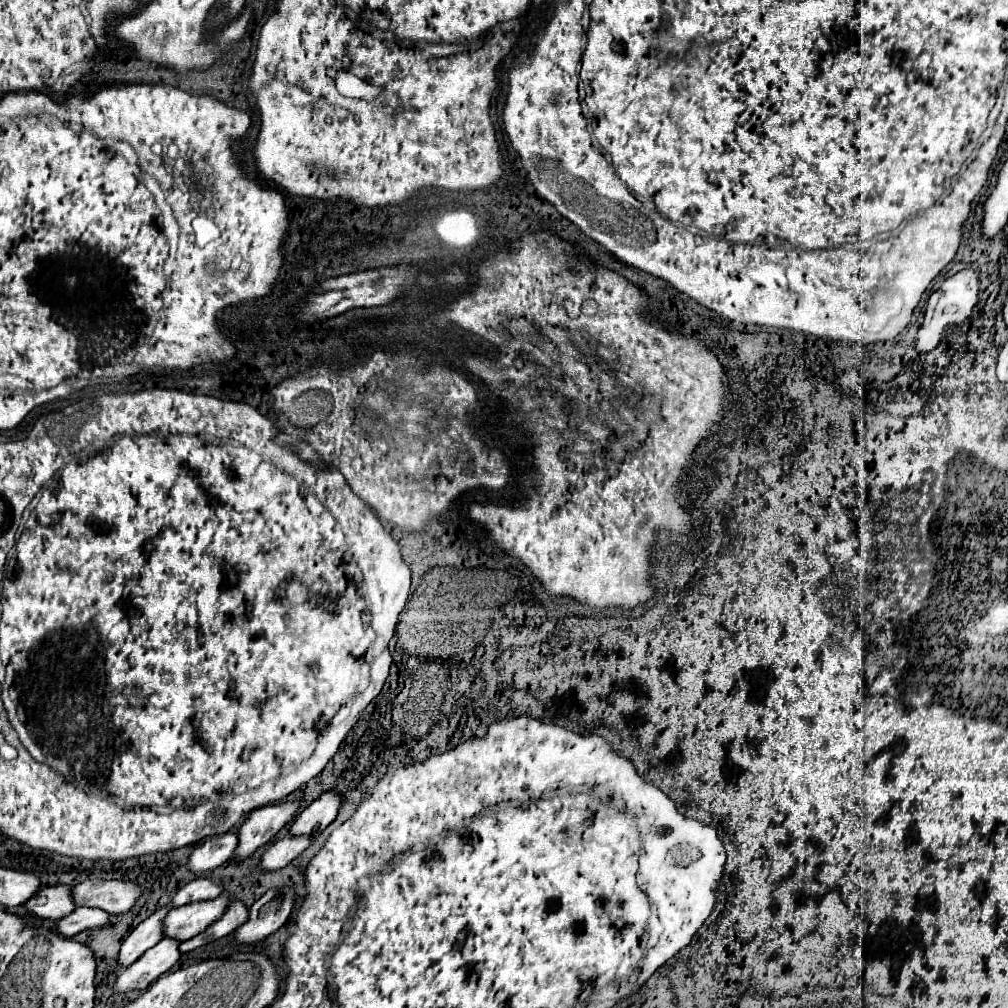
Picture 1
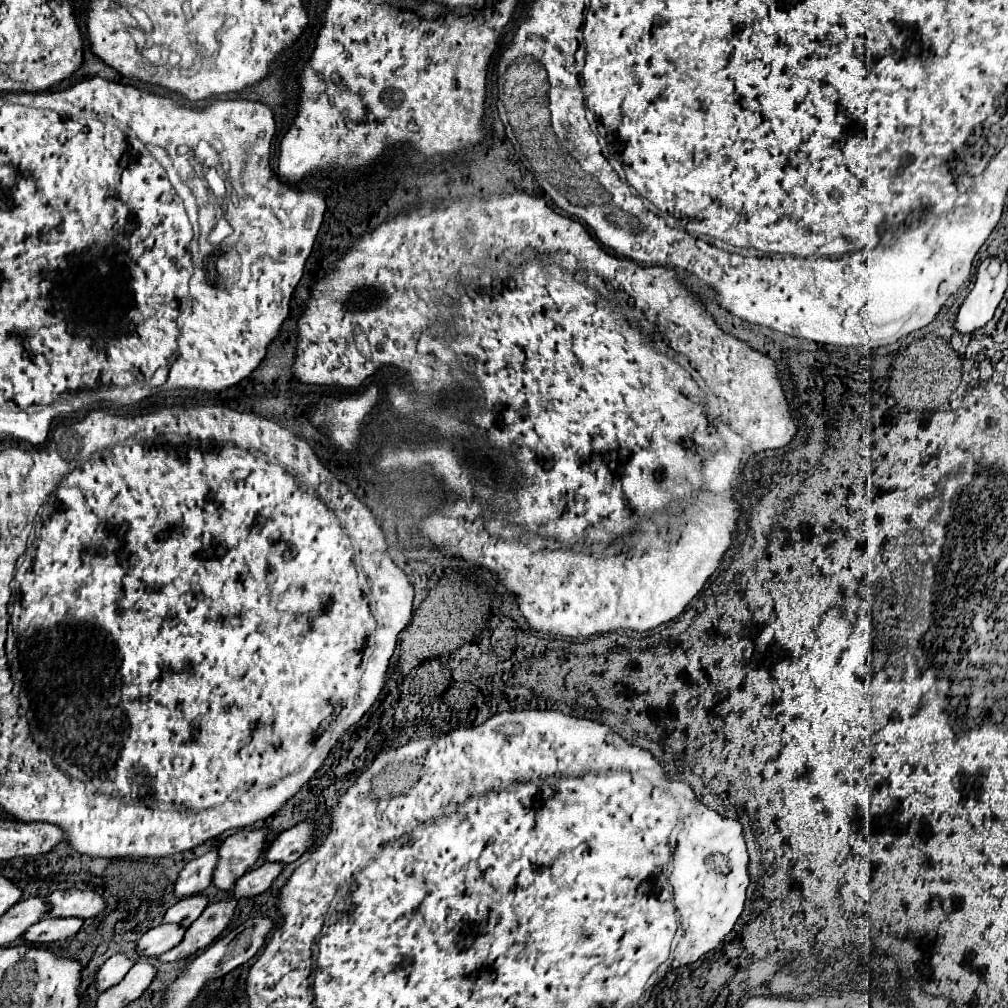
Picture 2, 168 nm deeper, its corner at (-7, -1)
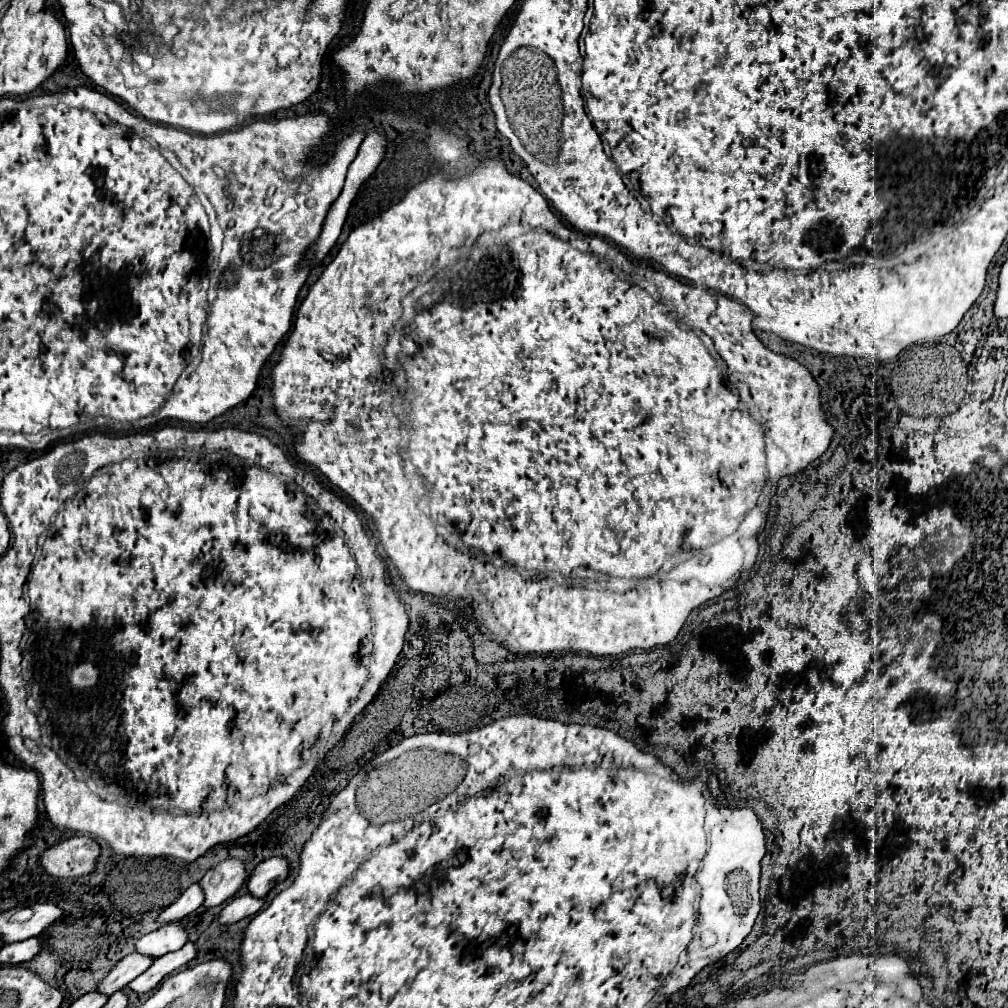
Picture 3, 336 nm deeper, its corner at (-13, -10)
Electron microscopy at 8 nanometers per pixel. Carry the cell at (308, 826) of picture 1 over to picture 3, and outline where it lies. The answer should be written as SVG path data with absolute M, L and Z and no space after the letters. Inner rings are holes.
M270 858L260 862L254 872L250 874L246 886L248 886L248 894L252 894L254 898L264 898L270 888L282 880L286 880L288 876L288 860L286 858Z

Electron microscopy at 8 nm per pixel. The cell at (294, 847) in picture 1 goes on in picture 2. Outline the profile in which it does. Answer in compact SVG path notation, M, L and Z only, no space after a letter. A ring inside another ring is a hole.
M266 861L264 865L248 871L244 877L238 879L236 889L234 889L234 897L242 899L242 897L254 897L254 895L264 893L266 889L270 889L270 885L282 873L282 869L284 869L284 863Z

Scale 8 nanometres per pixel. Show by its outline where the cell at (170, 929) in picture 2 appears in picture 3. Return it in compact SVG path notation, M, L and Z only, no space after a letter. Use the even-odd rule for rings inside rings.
M130 954L126 958L122 958L110 972L106 978L102 978L98 984L96 984L96 992L100 994L106 994L106 996L112 996L112 992L118 992L118 990L124 990L124 986L128 986L136 976L140 976L150 964L152 964L154 958L148 958L148 956L140 956L140 954Z

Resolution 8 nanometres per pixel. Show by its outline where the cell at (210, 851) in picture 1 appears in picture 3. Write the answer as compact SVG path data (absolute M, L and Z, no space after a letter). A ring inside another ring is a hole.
M192 884L174 904L170 904L168 908L164 908L158 914L158 922L162 924L170 924L170 922L180 922L182 918L186 918L188 914L192 914L194 910L198 910L204 902L204 892L200 888L200 884Z

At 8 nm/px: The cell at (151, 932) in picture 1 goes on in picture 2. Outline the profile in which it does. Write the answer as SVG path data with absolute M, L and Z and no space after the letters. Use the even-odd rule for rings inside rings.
M118 953L114 957L110 957L98 971L96 975L96 987L98 991L106 991L108 987L116 985L118 981L124 979L124 975L128 973L128 969L136 963L134 957L128 957L126 953Z

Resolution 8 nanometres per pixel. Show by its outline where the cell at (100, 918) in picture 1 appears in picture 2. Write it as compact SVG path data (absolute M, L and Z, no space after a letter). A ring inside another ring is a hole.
M70 917L70 919L44 919L36 925L32 925L26 933L24 939L32 945L40 943L54 943L60 939L68 939L78 933L78 929L84 925L84 919Z

